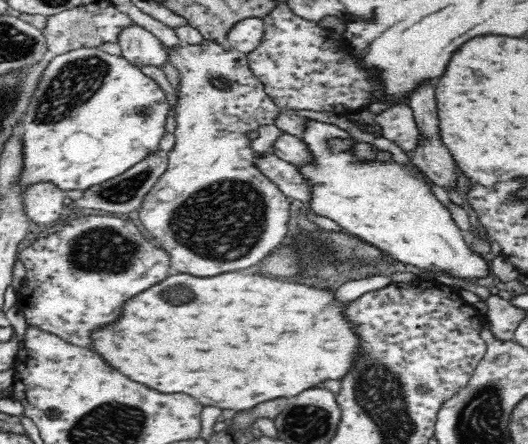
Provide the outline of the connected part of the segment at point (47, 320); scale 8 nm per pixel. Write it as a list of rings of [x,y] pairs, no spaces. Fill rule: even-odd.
[[[87,215],[79,218],[72,217],[69,223],[55,234],[42,236],[39,239],[33,238],[32,243],[17,255],[27,272],[26,281],[16,301],[16,308],[24,315],[27,325],[90,350],[92,333],[96,327],[100,329],[116,321],[128,299],[160,283],[171,273],[167,251],[146,240],[137,226],[130,220],[123,221],[118,217]]]

